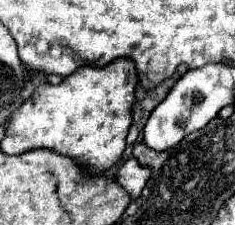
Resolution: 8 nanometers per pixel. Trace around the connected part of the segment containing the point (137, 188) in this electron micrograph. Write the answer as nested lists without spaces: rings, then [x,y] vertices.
[[[135,158],[125,160],[117,170],[115,170],[115,182],[127,190],[127,194],[131,196],[131,200],[137,200],[141,190],[145,188],[147,180],[151,176],[151,170],[141,166]]]

